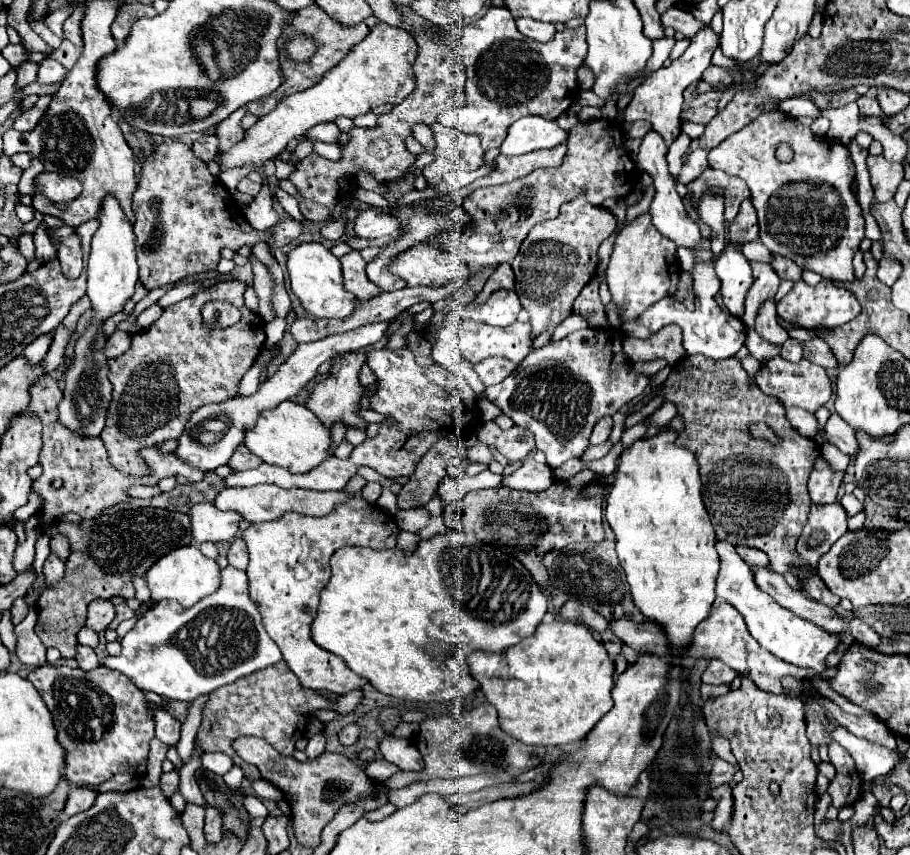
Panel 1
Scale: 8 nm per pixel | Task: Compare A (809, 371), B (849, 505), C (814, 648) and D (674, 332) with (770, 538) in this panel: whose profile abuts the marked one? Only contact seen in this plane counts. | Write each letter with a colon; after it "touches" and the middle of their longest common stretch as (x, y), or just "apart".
A: touches (769, 394)
B: apart
C: touches (729, 541)
D: touches (679, 360)

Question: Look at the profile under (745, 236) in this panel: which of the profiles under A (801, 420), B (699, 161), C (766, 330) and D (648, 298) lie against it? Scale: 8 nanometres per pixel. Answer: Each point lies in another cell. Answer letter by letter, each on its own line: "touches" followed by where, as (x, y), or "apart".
A: apart
B: apart
C: apart
D: apart

